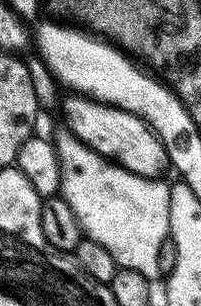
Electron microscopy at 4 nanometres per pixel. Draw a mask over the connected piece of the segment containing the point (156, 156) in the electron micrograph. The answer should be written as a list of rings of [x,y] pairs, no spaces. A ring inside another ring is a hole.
[[[70,93],[68,95],[69,96],[67,97],[67,99],[64,100],[62,103],[62,115],[64,118],[66,118],[67,125],[70,126],[69,134],[73,136],[73,138],[80,140],[80,142],[83,143],[84,146],[91,147],[91,149],[93,149],[93,151],[97,155],[102,155],[103,157],[105,157],[105,159],[109,159],[110,162],[117,163],[119,167],[128,169],[129,171],[131,171],[132,173],[136,173],[137,175],[142,175],[146,179],[159,178],[159,176],[163,174],[161,171],[164,169],[167,170],[168,160],[166,157],[166,150],[164,149],[164,145],[161,143],[161,141],[158,140],[157,135],[155,135],[154,132],[151,131],[149,127],[147,127],[144,120],[142,120],[140,117],[136,117],[132,113],[128,113],[124,109],[120,109],[119,107],[112,107],[108,103],[100,103],[97,99],[91,99],[79,93]]]

